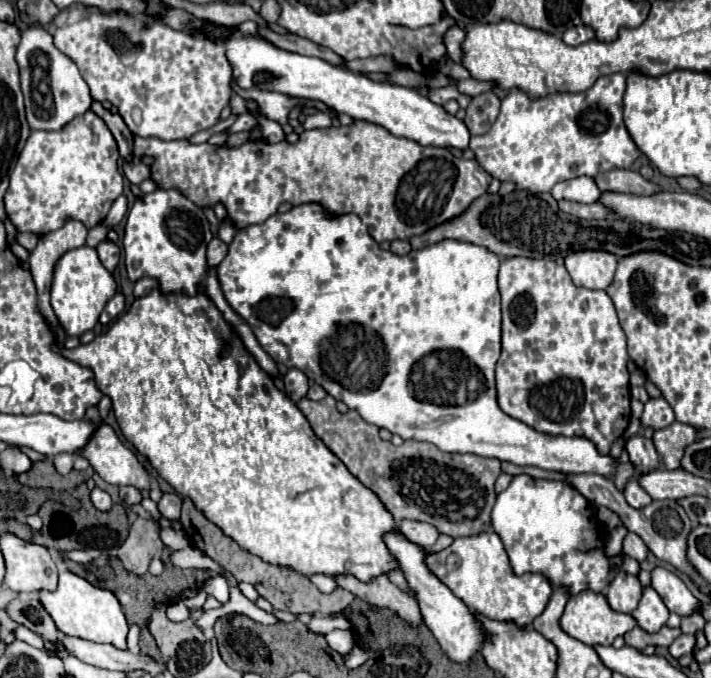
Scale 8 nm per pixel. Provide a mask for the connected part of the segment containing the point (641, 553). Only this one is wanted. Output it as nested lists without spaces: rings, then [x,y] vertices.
[[[627,533],[625,541],[623,541],[623,553],[641,563],[643,559],[647,559],[647,553],[649,553],[649,551],[647,551],[647,545],[643,543],[643,539],[641,539],[639,535]]]

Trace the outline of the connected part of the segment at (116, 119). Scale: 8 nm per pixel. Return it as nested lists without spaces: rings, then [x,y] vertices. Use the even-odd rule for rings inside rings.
[[[93,101],[93,103],[91,103],[91,111],[97,113],[97,115],[105,121],[105,125],[111,129],[111,133],[113,133],[117,145],[119,145],[121,157],[123,157],[125,161],[131,161],[131,131],[127,129],[125,121],[123,121],[119,115],[107,111],[99,101]]]

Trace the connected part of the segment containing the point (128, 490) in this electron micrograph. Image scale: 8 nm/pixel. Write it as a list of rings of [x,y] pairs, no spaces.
[[[119,487],[119,497],[121,497],[127,505],[141,503],[141,493],[139,493],[139,489],[135,489],[135,487]]]

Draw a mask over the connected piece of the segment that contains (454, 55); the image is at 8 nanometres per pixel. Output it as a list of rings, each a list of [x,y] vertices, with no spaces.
[[[457,25],[449,28],[444,36],[444,44],[446,46],[447,56],[459,64],[461,63],[461,57],[463,57],[461,43],[463,43],[464,39],[464,31]]]

